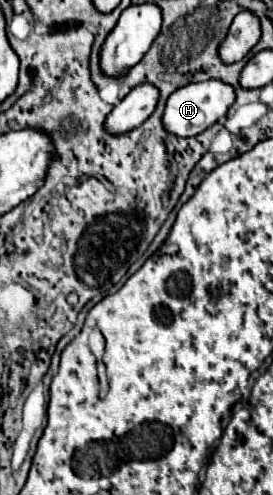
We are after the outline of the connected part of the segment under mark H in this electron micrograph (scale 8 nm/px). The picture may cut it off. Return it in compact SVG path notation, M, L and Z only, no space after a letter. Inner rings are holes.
M208 79L202 83L190 83L186 87L180 87L178 91L174 91L166 103L166 111L162 117L164 127L180 137L192 137L198 135L202 131L206 131L208 127L212 127L214 123L218 123L222 117L226 117L230 105L234 103L236 93L234 87L220 81L220 79Z

